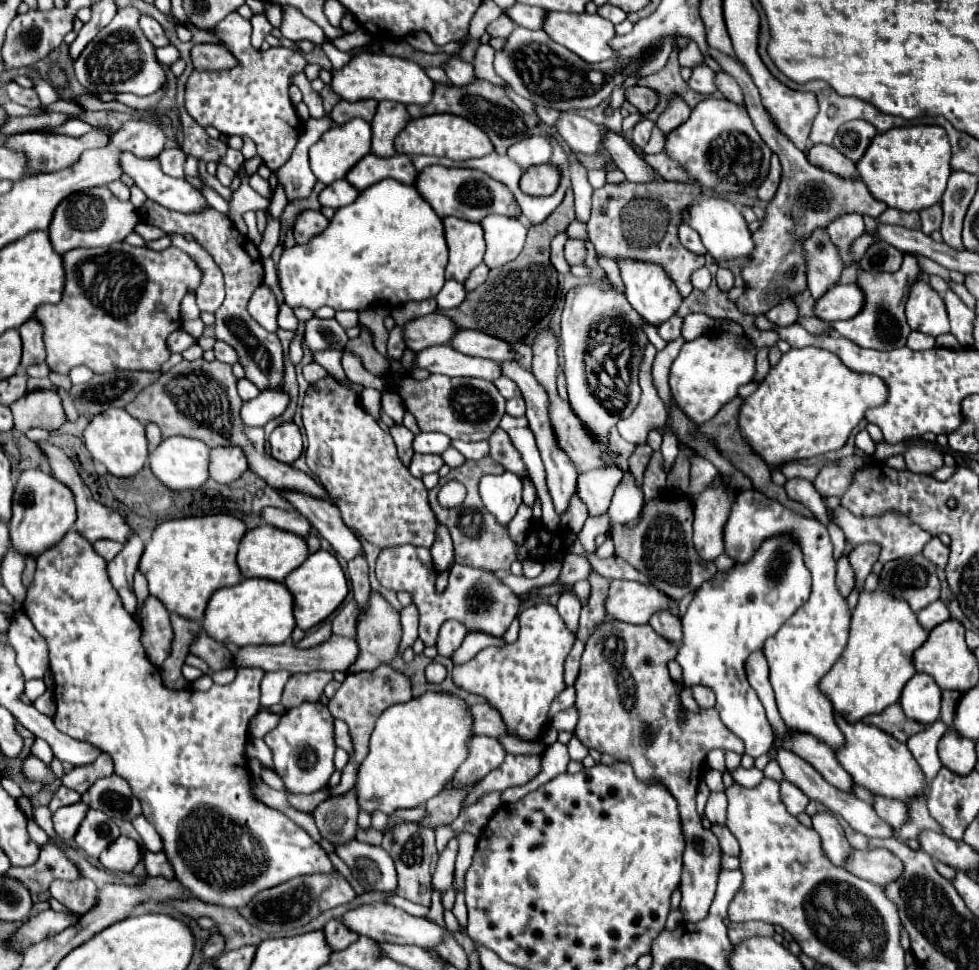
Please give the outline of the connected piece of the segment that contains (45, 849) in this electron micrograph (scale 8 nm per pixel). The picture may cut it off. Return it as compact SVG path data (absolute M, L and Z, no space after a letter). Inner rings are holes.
M44 843L40 851L40 859L30 867L10 867L6 877L12 877L28 887L32 893L48 891L52 879L76 881L80 877L78 867L68 859L62 847L56 843Z

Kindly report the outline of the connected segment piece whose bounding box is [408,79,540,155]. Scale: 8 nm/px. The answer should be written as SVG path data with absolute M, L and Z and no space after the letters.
M474 79L472 83L464 85L464 87L456 87L456 85L444 85L444 105L442 99L436 97L434 101L430 101L430 105L408 105L408 113L410 117L422 117L428 113L454 113L460 117L470 119L474 125L478 125L482 131L486 131L486 135L490 137L492 145L496 147L496 153L506 155L508 147L514 145L516 141L528 139L536 133L540 119L534 119L534 115L522 113L502 91L502 87L492 85L488 81L482 79Z

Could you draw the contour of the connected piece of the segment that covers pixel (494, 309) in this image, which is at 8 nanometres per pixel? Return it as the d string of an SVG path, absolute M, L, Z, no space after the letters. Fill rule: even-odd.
M566 193L562 205L540 225L528 229L528 239L522 253L508 265L500 269L492 269L486 283L478 289L470 291L466 299L454 309L436 309L436 313L446 315L458 329L476 329L508 341L510 345L522 343L528 331L540 323L554 305L558 291L558 271L550 263L550 241L566 231L566 227L574 221L574 195Z

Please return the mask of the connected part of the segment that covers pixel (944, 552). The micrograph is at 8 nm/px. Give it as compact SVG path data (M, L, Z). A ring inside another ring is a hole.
M932 537L932 539L928 541L928 545L924 545L922 555L924 555L926 559L930 559L936 567L944 569L944 567L946 567L946 563L948 563L950 549L948 549L946 545L942 545L942 541L940 541L938 537Z

